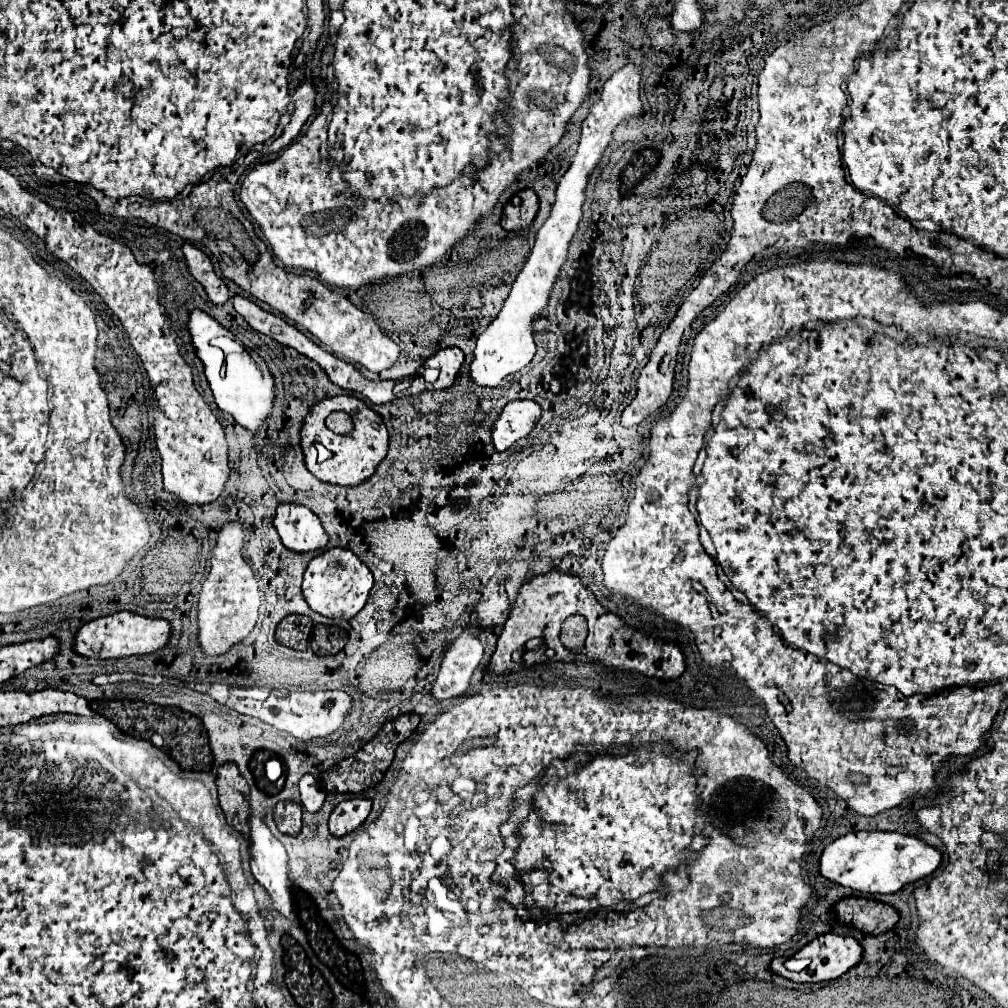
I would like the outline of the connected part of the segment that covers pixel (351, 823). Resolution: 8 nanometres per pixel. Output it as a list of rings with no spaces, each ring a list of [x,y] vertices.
[[[352,798],[352,800],[344,800],[340,802],[332,814],[330,814],[330,834],[332,836],[346,836],[350,832],[354,832],[370,814],[372,802],[368,798]]]

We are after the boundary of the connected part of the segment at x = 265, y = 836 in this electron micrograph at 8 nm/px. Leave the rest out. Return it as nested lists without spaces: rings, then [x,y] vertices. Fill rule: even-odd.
[[[250,816],[248,820],[250,826],[250,868],[254,878],[268,890],[268,894],[272,896],[274,908],[280,910],[288,920],[296,920],[296,908],[292,902],[292,880],[288,876],[288,856],[284,850],[284,844],[280,840],[276,840],[276,836],[268,830],[268,826],[262,822],[262,818],[258,816]]]

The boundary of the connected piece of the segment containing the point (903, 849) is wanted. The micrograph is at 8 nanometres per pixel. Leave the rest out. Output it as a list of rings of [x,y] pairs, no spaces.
[[[848,832],[830,842],[820,856],[820,874],[840,886],[864,894],[892,894],[902,886],[932,874],[942,854],[922,840],[898,832]]]

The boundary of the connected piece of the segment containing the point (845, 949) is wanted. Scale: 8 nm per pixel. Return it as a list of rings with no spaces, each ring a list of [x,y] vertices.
[[[822,934],[806,944],[796,958],[810,958],[810,966],[802,972],[784,970],[784,958],[774,958],[770,962],[770,970],[778,976],[790,978],[794,982],[824,982],[842,976],[852,966],[856,966],[862,958],[860,944],[850,936]]]

